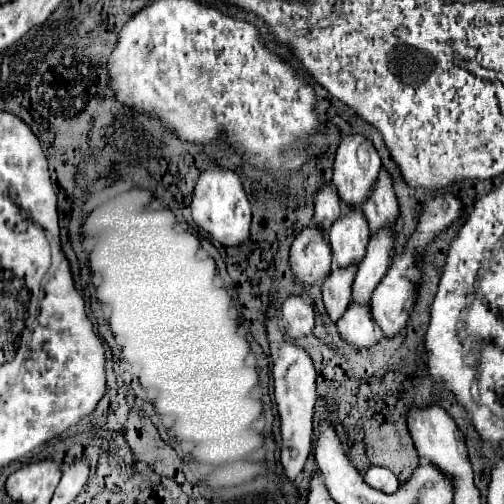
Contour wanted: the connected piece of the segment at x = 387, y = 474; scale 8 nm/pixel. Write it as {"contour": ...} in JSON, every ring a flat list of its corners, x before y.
{"contour":[[372,466,364,474,364,480,368,482,368,486,372,486,384,494,394,494,400,486,400,480,388,468,382,468,382,466]]}

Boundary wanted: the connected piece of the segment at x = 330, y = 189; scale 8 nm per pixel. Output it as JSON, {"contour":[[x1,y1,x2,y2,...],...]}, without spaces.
{"contour":[[324,184,314,198,316,204,316,212,314,212,314,220,316,226,328,230,328,226,332,226,332,222,340,216,342,212,342,200,334,188,334,184]]}

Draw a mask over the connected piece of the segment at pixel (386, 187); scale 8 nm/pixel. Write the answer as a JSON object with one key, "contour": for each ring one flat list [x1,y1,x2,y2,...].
{"contour":[[382,166,376,184,372,186,368,198,362,204,362,210,368,218,370,232,380,230,386,224,392,224,398,218,398,200,394,196,394,186,392,186,392,176,388,170]]}

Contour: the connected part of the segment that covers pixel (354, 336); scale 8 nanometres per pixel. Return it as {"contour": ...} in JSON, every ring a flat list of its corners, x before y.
{"contour":[[350,302,346,312,340,316,338,332,342,338,356,348,368,348,370,344,376,344,376,322,372,318,368,304]]}

